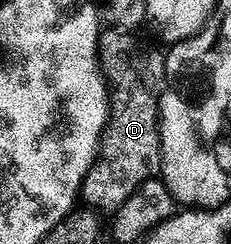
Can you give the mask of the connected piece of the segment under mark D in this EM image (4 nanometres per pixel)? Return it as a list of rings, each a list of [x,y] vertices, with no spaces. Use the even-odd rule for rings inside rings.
[[[107,28],[99,35],[99,65],[109,87],[107,125],[99,137],[99,153],[83,178],[81,198],[96,212],[114,212],[139,185],[159,174],[159,96],[165,89],[164,51],[146,46],[134,33]]]

